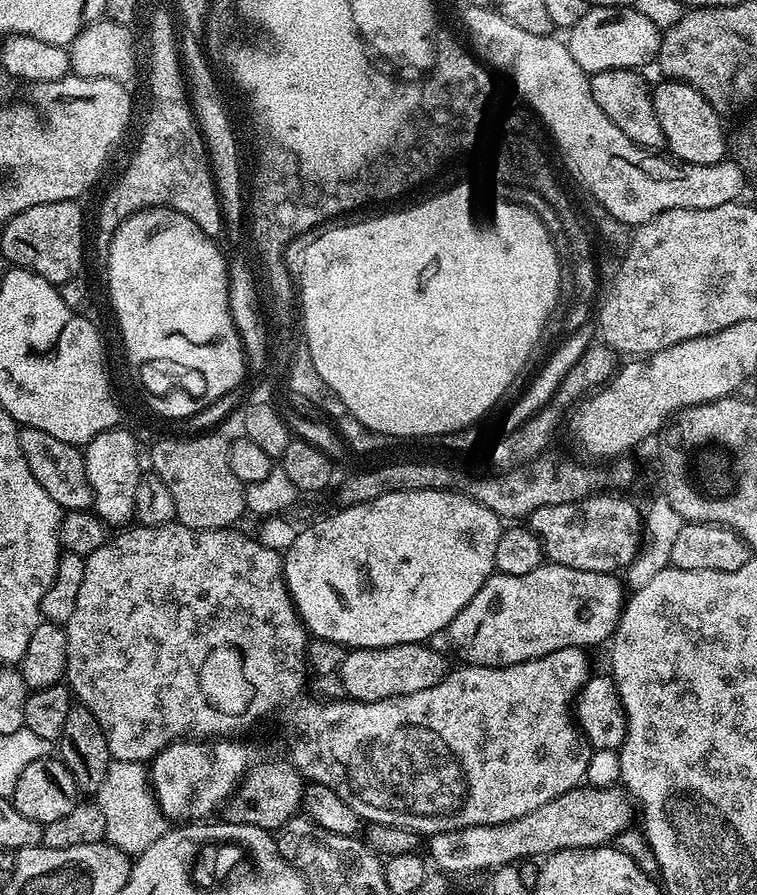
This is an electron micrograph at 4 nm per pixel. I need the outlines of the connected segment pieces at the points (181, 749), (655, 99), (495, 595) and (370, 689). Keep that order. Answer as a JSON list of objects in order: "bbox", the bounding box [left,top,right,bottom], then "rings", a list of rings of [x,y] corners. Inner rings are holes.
[{"bbox":[150,740,222,822],"rings":[[[183,740],[165,747],[151,763],[150,783],[161,812],[174,822],[200,822],[222,806],[216,800],[216,772],[212,772],[212,745],[209,741]]]},{"bbox":[651,78,726,164],"rings":[[[671,78],[663,81],[657,88],[651,89],[652,105],[658,122],[664,131],[664,143],[667,151],[675,159],[690,164],[714,164],[726,156],[726,128],[722,120],[711,108],[710,102],[689,84]],[[700,132],[704,132],[704,144],[700,141]]]},{"bbox":[446,562,626,668],"rings":[[[545,562],[540,567],[530,570],[530,574],[506,574],[496,572],[488,577],[479,590],[470,598],[470,602],[462,611],[457,614],[446,629],[446,636],[452,639],[452,644],[456,647],[456,652],[461,656],[463,663],[477,668],[502,668],[505,664],[525,664],[528,660],[536,660],[540,656],[545,656],[551,652],[557,652],[563,648],[582,648],[587,649],[588,644],[600,644],[611,641],[612,633],[616,631],[616,624],[620,621],[620,614],[626,605],[626,591],[622,585],[616,581],[615,575],[606,572],[587,572],[586,570],[574,570],[570,566],[562,566]]]},{"bbox":[338,644,446,701],"rings":[[[395,644],[392,647],[349,649],[343,658],[338,673],[349,699],[358,701],[380,701],[392,696],[405,696],[429,689],[446,675],[444,660],[440,653],[429,645]]]}]

